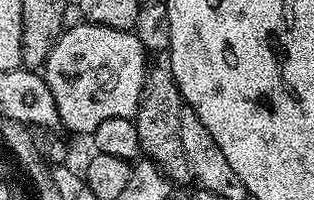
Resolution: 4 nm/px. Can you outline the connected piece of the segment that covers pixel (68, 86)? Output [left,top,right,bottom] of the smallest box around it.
[43,20,145,136]

